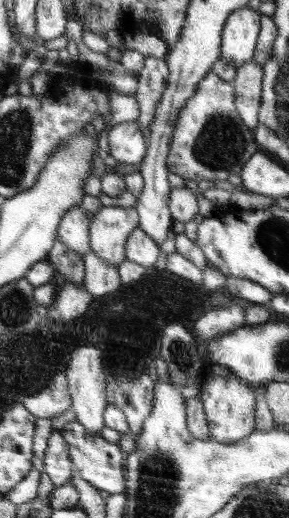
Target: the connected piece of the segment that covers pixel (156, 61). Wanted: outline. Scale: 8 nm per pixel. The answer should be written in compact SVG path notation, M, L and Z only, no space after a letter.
M147 56L143 67L138 72L138 91L136 91L136 98L138 99L138 106L140 109L139 129L144 132L155 117L155 107L161 99L169 75L168 63L166 58L156 58Z

